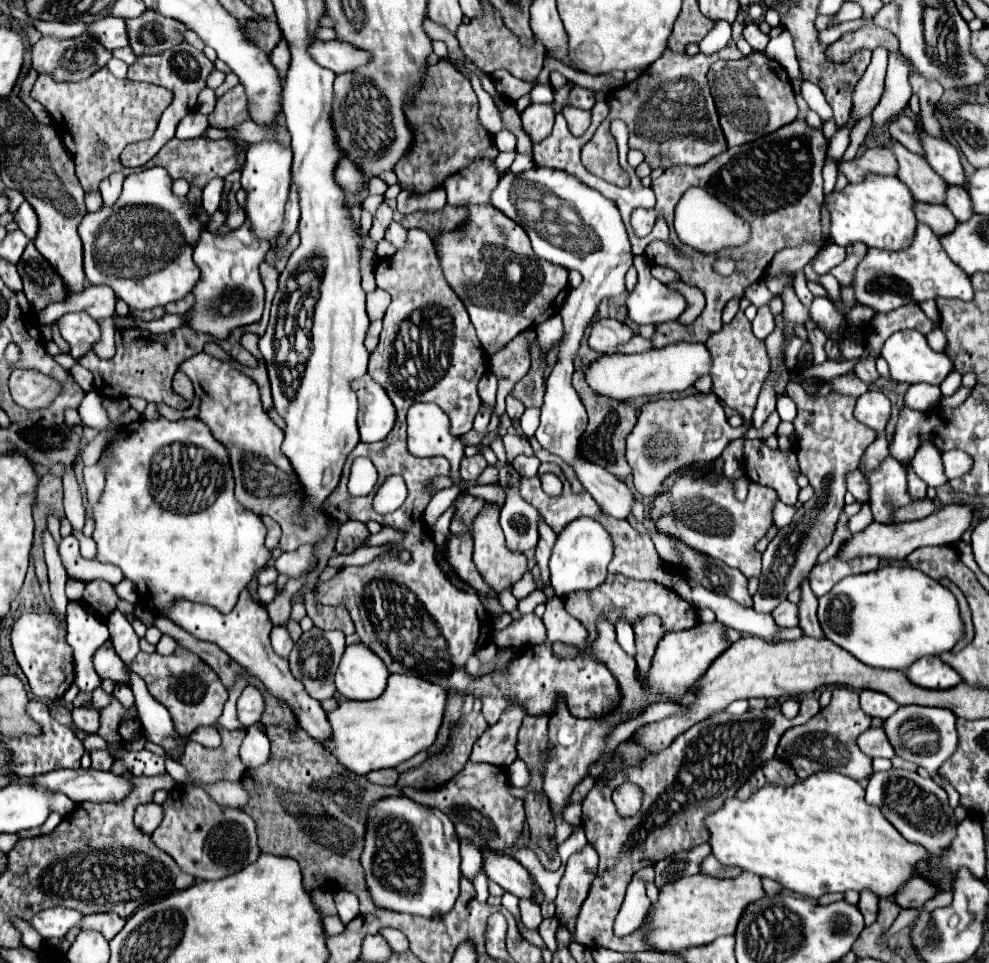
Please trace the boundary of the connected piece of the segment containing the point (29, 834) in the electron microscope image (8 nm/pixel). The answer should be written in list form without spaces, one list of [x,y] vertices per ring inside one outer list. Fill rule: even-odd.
[[[50,812],[50,816],[46,818],[46,822],[38,828],[32,828],[32,830],[20,830],[18,836],[20,838],[36,838],[36,836],[44,836],[44,834],[50,834],[58,824],[60,824],[62,816],[58,812]]]

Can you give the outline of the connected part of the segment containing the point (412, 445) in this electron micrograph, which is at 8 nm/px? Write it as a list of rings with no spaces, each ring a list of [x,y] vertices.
[[[412,404],[408,410],[408,450],[414,456],[444,456],[452,464],[452,480],[460,482],[458,466],[464,444],[450,434],[450,418],[436,404]]]

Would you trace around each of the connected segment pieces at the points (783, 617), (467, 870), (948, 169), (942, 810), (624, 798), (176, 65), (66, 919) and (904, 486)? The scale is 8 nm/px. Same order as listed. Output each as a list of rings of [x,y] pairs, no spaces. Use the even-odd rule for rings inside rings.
[[[782,600],[774,608],[772,618],[776,620],[778,626],[798,626],[798,606],[792,604],[790,600]]]
[[[462,840],[460,842],[460,856],[462,856],[462,874],[472,880],[480,872],[482,852],[472,840]]]
[[[916,96],[910,98],[908,102],[910,110],[916,114],[918,118],[918,136],[920,136],[920,142],[922,142],[922,148],[924,148],[924,158],[926,162],[932,166],[932,170],[942,176],[948,184],[964,184],[966,178],[964,178],[964,170],[962,170],[962,164],[960,164],[960,156],[958,156],[958,150],[952,142],[948,140],[942,140],[942,138],[936,138],[936,136],[930,136],[924,126],[922,126],[922,118],[920,118],[920,106],[918,106],[918,100]]]
[[[896,768],[874,772],[866,786],[866,802],[878,806],[908,842],[922,844],[932,854],[940,856],[956,834],[956,820],[952,808],[948,806],[948,794],[932,778],[922,778],[916,772]]]
[[[620,784],[616,790],[614,790],[614,796],[612,796],[616,808],[620,810],[622,816],[630,816],[630,814],[636,814],[640,810],[640,804],[642,804],[642,796],[640,796],[640,790],[634,788],[634,784]]]
[[[182,42],[178,46],[172,46],[170,50],[162,52],[162,54],[156,54],[156,56],[138,56],[136,64],[132,64],[128,68],[128,80],[134,80],[134,82],[148,82],[148,84],[156,84],[156,86],[164,86],[168,88],[174,98],[172,98],[172,104],[164,110],[160,122],[158,122],[158,128],[154,132],[154,136],[146,142],[134,142],[130,146],[124,148],[124,154],[120,156],[122,164],[124,166],[144,166],[150,158],[154,158],[158,154],[158,150],[172,138],[178,122],[190,112],[196,108],[198,104],[198,94],[206,88],[206,78],[208,74],[214,70],[214,64],[204,56],[204,52],[196,50],[194,46]]]
[[[48,908],[48,910],[34,914],[30,918],[30,924],[44,940],[52,940],[52,938],[64,938],[68,928],[76,926],[80,922],[80,918],[82,918],[82,914],[76,910]]]
[[[888,458],[880,464],[880,468],[872,470],[872,472],[866,472],[862,470],[866,476],[868,476],[868,482],[870,482],[870,508],[872,508],[872,514],[874,514],[874,520],[880,522],[880,524],[892,524],[894,522],[894,512],[902,506],[908,506],[908,504],[914,504],[914,502],[920,502],[920,500],[930,500],[928,496],[926,498],[914,498],[910,492],[908,492],[908,478],[906,478],[906,468],[894,460],[894,458]]]

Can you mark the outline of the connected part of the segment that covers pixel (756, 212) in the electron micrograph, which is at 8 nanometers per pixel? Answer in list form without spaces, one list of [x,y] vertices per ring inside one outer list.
[[[796,120],[790,126],[784,126],[778,132],[772,132],[764,138],[758,138],[738,148],[728,148],[726,152],[712,158],[708,164],[700,168],[672,166],[660,178],[652,180],[650,188],[658,198],[656,206],[660,210],[674,210],[684,192],[692,186],[698,186],[708,190],[712,196],[724,202],[736,216],[744,218],[750,224],[750,240],[742,246],[736,246],[734,258],[738,264],[736,272],[728,278],[714,274],[714,254],[700,254],[692,252],[692,248],[682,246],[686,254],[686,258],[682,258],[666,242],[648,244],[646,258],[652,264],[672,268],[674,272],[678,272],[682,282],[700,288],[706,296],[704,312],[690,326],[682,326],[678,322],[656,324],[652,336],[654,348],[680,340],[706,342],[710,334],[722,328],[722,308],[726,306],[726,302],[732,298],[740,298],[744,294],[744,288],[758,282],[766,270],[766,264],[778,250],[786,246],[800,246],[808,240],[818,248],[826,244],[826,236],[820,224],[820,204],[824,200],[822,166],[826,158],[826,148],[828,142],[818,130],[812,130],[804,122]]]

